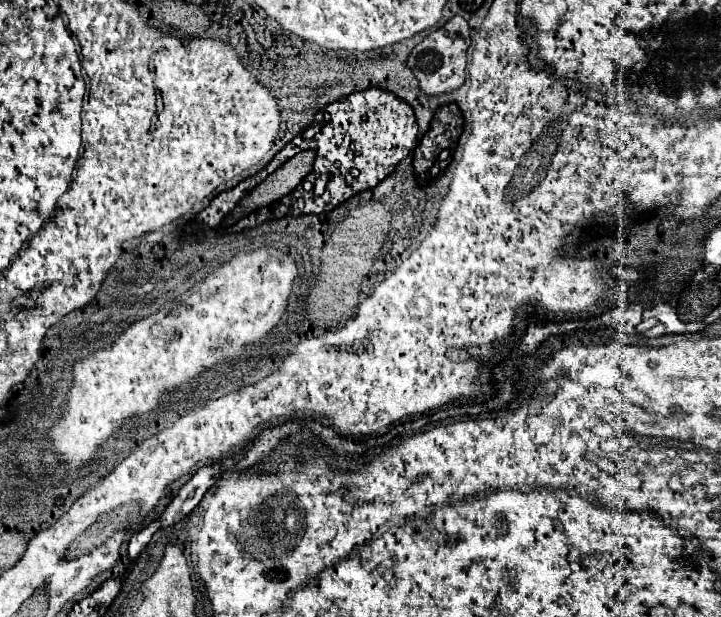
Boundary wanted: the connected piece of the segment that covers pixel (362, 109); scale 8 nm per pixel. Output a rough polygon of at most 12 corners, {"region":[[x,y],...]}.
{"region":[[381,88],[335,108],[353,134],[357,188],[375,188],[417,146],[413,108]]}

